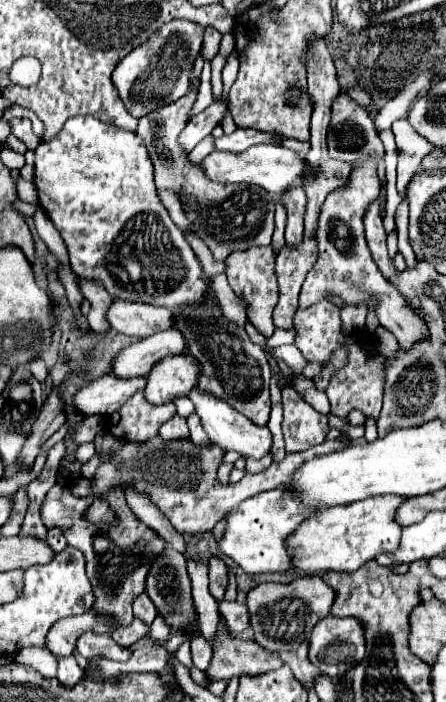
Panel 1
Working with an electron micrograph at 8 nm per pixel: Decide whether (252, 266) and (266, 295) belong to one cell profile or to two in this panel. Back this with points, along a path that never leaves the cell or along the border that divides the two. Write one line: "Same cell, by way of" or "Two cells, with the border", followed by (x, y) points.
Same cell, by way of (255, 281)

